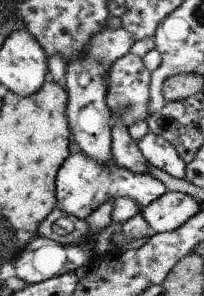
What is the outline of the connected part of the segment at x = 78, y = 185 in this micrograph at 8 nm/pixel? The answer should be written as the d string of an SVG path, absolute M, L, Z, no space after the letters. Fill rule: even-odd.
M82 152L71 154L56 175L56 208L64 214L86 220L105 201L127 196L140 205L140 211L166 192L165 185L151 174L138 174L116 163L102 164Z

